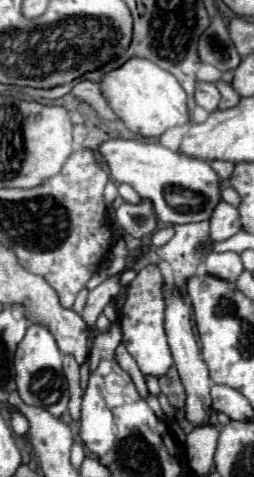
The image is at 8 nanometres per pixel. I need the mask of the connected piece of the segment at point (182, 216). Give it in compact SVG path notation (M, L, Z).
M109 139L109 141L103 141L97 147L97 153L101 155L103 163L109 167L109 175L113 177L113 181L127 183L141 197L151 199L159 221L163 221L167 225L207 221L211 217L211 213L215 211L215 205L219 205L219 201L221 201L221 189L223 189L221 177L215 173L215 169L211 169L211 163L207 163L207 161L179 155L179 153L175 153L171 149L165 149L165 147L157 145L157 143L143 143L143 141L131 141L131 139Z

